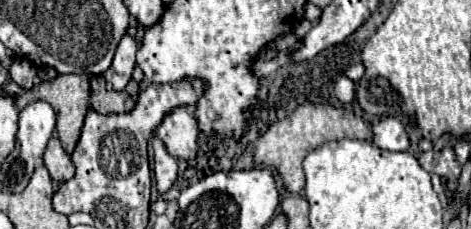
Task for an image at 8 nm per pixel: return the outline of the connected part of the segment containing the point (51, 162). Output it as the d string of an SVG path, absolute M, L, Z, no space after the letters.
M51 138L45 150L45 166L51 172L51 178L55 182L67 182L75 176L75 166L71 162L71 156L61 148L59 138Z

